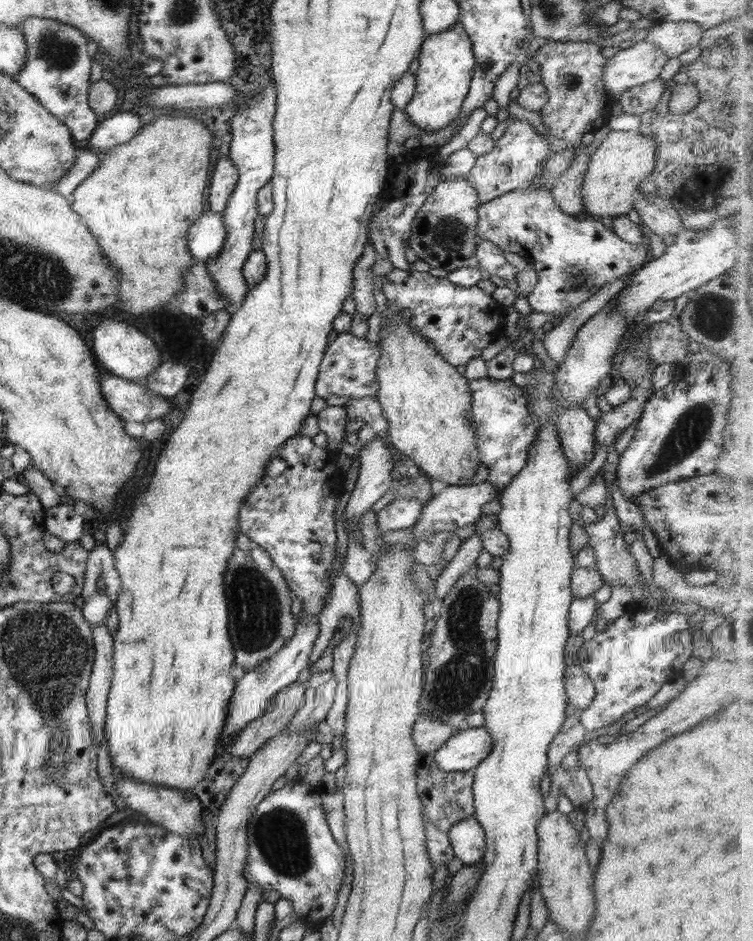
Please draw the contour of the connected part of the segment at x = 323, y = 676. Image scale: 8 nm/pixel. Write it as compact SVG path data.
M332 670L311 675L305 686L307 690L305 690L300 708L289 722L290 726L287 726L286 731L299 733L318 728L318 724L325 720L328 711L334 704L336 682L338 680Z

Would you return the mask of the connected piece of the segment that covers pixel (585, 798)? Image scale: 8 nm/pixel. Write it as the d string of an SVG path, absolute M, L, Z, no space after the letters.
M560 765L550 772L550 779L550 792L543 800L547 812L556 810L560 794L566 795L575 808L585 808L592 802L594 797L592 784L580 766L564 770Z

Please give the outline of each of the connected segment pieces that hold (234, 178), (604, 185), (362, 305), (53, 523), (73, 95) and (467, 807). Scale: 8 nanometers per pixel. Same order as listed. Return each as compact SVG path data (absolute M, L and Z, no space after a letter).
M220 155L208 186L210 210L222 213L238 182L239 172L228 155Z
M612 129L601 145L589 157L589 167L585 172L581 193L585 206L586 215L601 218L601 216L611 216L612 218L627 215L633 208L634 194L639 190L643 180L646 180L655 169L657 161L657 142L653 137L640 132L624 132Z
M370 244L366 246L366 250L357 260L353 268L353 290L351 298L356 302L356 312L366 316L366 320L374 314L377 304L374 299L374 271L372 265L379 254L370 248Z
M57 504L52 508L45 509L45 530L50 534L57 536L65 543L76 542L84 532L84 518L76 512L74 504Z
M31 16L23 20L21 32L27 46L26 62L16 76L23 89L34 95L70 129L74 140L88 140L101 117L90 108L88 92L93 59L88 55L88 39L77 28L49 18Z
M433 753L422 755L421 763L415 772L417 792L426 819L430 819L438 830L448 832L454 824L474 814L473 772L444 772L436 768L434 757Z

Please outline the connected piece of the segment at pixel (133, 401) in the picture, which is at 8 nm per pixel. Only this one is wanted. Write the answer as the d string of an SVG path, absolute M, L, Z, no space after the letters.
M103 371L99 383L103 398L123 422L146 424L163 418L172 410L170 399L154 394L141 382L126 380Z

